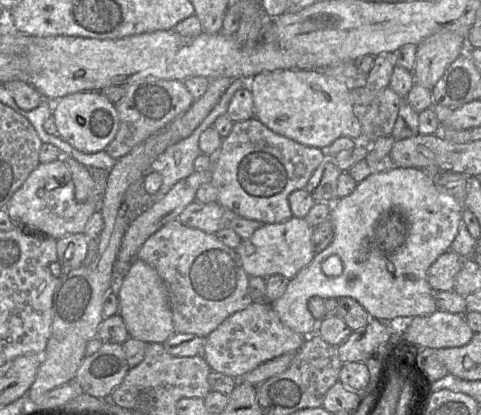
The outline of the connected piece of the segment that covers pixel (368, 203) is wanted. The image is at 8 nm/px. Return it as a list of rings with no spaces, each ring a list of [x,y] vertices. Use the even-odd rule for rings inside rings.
[[[382,166],[382,168],[375,169],[367,178],[357,184],[355,190],[350,195],[341,199],[336,199],[331,203],[330,220],[334,226],[334,238],[332,243],[325,250],[317,253],[313,260],[290,280],[285,293],[279,299],[269,304],[286,326],[297,333],[309,336],[317,334],[316,329],[318,325],[318,321],[312,316],[308,309],[308,301],[311,297],[319,296],[322,299],[350,297],[359,302],[372,319],[377,319],[389,324],[393,329],[394,335],[395,333],[400,333],[402,322],[409,321],[414,317],[427,316],[438,310],[435,300],[435,291],[428,283],[427,272],[440,255],[450,250],[462,224],[463,210],[464,207],[461,207],[454,197],[440,193],[437,190],[432,180],[432,174],[422,169],[392,166]],[[333,255],[338,256],[341,259],[343,271],[338,276],[330,277],[323,273],[322,263],[329,256]]]

